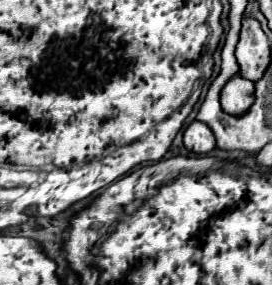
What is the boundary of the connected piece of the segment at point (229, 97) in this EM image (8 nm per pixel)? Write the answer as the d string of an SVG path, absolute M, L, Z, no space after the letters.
M239 73L227 81L221 91L221 107L231 115L243 115L251 101L255 99L255 87L249 79L243 79Z

